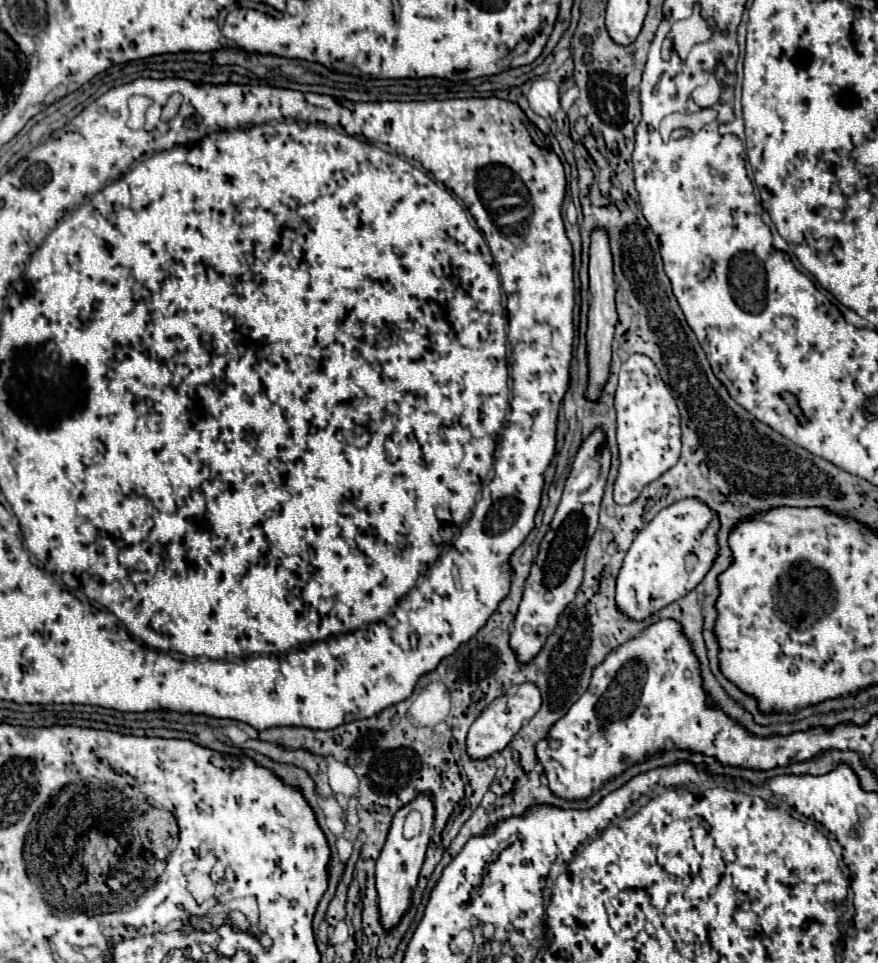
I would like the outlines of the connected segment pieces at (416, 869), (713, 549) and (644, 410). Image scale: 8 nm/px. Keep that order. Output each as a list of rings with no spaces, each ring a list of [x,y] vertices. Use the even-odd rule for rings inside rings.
[[[420,795],[418,799],[414,799],[412,803],[402,807],[392,819],[392,827],[390,827],[386,845],[384,845],[384,849],[382,849],[382,853],[378,857],[378,863],[376,863],[376,891],[378,891],[380,923],[382,923],[382,927],[386,931],[392,931],[412,907],[412,891],[418,885],[418,873],[420,873],[422,863],[424,863],[432,823],[434,823],[434,805],[432,805],[430,795]],[[410,811],[418,811],[422,815],[422,829],[420,829],[420,833],[416,837],[404,839],[402,827],[404,827],[404,821],[406,821]]]
[[[682,499],[662,509],[634,539],[616,581],[616,605],[624,617],[644,621],[662,607],[690,593],[708,573],[718,553],[716,531],[720,523],[698,499]]]
[[[630,355],[622,367],[620,367],[620,377],[618,377],[618,389],[616,389],[616,441],[618,441],[618,455],[620,455],[620,469],[618,477],[614,483],[614,501],[618,505],[628,505],[638,499],[642,489],[656,481],[660,475],[664,475],[674,463],[678,461],[680,455],[680,413],[676,407],[676,401],[664,381],[660,379],[660,373],[654,365],[652,359],[646,355]]]

